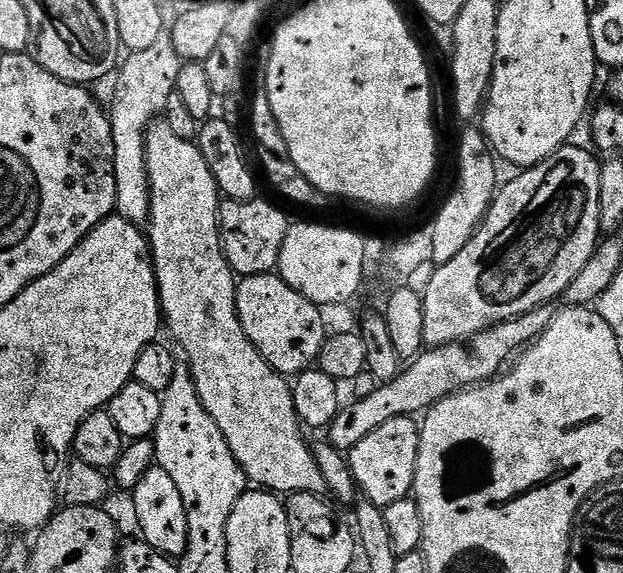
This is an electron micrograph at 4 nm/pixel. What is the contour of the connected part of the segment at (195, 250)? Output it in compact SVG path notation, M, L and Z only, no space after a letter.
M153 124L146 139L146 167L150 179L146 236L152 266L156 269L162 321L167 332L169 329L173 339L180 344L179 352L188 356L186 364L192 373L194 387L198 387L198 399L202 399L202 407L206 407L206 411L210 411L210 419L218 423L218 431L222 431L226 443L230 443L234 459L238 459L242 471L253 486L263 487L277 495L327 494L328 484L314 459L312 446L307 440L304 442L305 430L300 424L300 416L296 414L289 378L274 371L274 367L262 359L254 343L250 343L246 331L242 331L236 306L238 277L226 259L220 238L222 194L216 186L214 175L210 175L210 167L206 165L199 144L174 135L174 131L170 131L166 124Z

